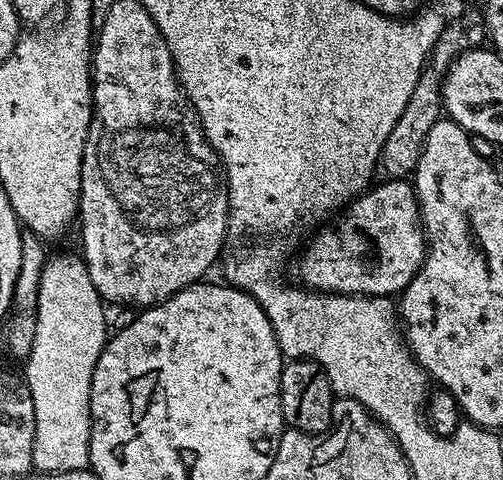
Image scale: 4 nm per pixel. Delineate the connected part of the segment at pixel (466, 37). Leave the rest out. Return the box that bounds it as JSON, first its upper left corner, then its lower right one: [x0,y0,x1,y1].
[379,19,486,179]

